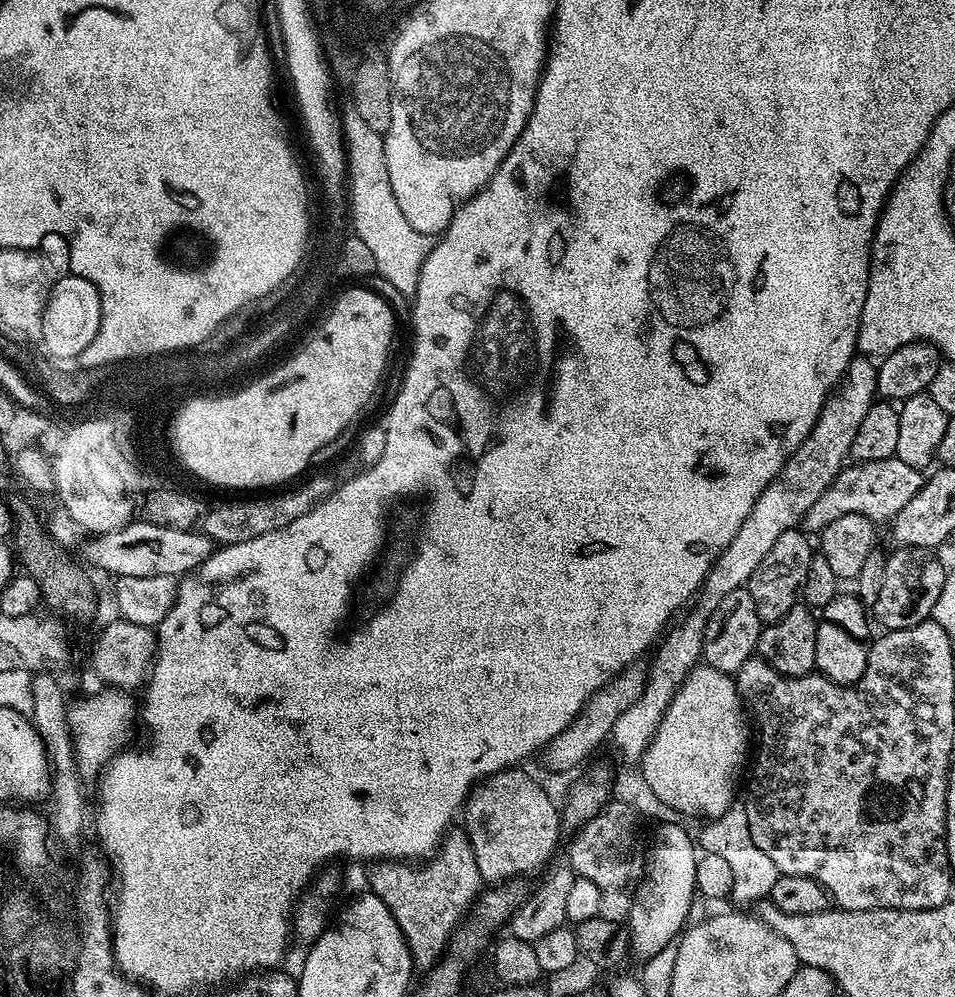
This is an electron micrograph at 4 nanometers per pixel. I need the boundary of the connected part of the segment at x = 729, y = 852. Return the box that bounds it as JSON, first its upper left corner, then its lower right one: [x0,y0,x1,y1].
[698,803,782,906]

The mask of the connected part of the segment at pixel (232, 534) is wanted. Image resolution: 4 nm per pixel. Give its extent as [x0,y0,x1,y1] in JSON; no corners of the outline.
[198,480,333,546]

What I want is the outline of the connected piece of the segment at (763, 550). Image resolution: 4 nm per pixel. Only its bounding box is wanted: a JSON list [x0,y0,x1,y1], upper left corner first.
[610,354,878,762]

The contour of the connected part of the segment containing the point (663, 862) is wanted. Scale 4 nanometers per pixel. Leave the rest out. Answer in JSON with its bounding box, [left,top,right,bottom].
[626,824,698,961]

